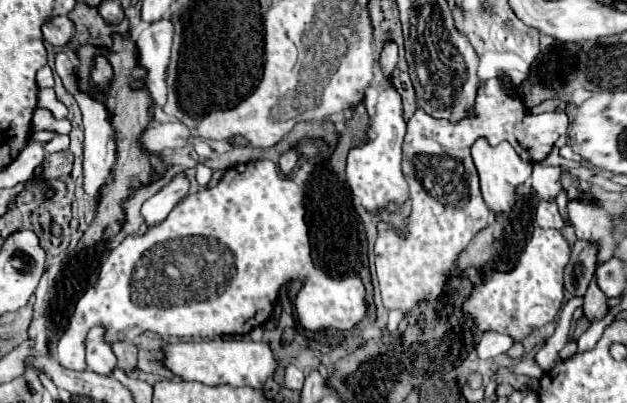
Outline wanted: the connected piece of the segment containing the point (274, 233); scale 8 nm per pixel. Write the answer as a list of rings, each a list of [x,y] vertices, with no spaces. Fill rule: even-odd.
[[[250,161],[250,163],[240,163],[236,167],[230,167],[224,171],[222,179],[218,181],[216,187],[198,191],[194,195],[188,195],[186,199],[182,199],[174,211],[168,215],[168,219],[152,229],[148,229],[144,235],[128,235],[120,247],[116,247],[110,257],[104,261],[98,281],[78,299],[74,313],[70,317],[68,329],[64,331],[64,335],[58,341],[58,363],[66,369],[72,371],[84,371],[86,369],[86,335],[92,327],[102,325],[106,327],[106,343],[114,345],[118,341],[132,341],[136,339],[140,333],[158,333],[160,337],[192,337],[192,339],[212,339],[218,335],[246,335],[250,333],[254,327],[262,327],[274,317],[274,307],[277,302],[278,294],[282,285],[286,283],[286,279],[302,279],[300,273],[312,273],[312,265],[314,261],[311,257],[310,237],[308,237],[308,223],[306,223],[306,205],[304,205],[304,188],[294,183],[290,177],[282,177],[278,173],[276,163],[272,161]]]

